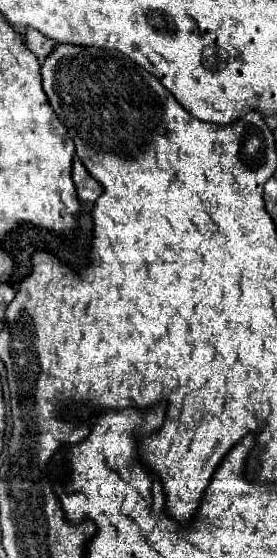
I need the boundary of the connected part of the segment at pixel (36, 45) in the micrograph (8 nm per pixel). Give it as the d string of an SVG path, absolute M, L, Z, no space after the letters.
M27 29L25 31L25 43L27 43L27 47L35 53L35 57L39 59L39 61L45 61L45 57L53 51L53 47L55 47L55 41L53 39L49 39L49 37L45 37L45 35L41 35L37 29Z

